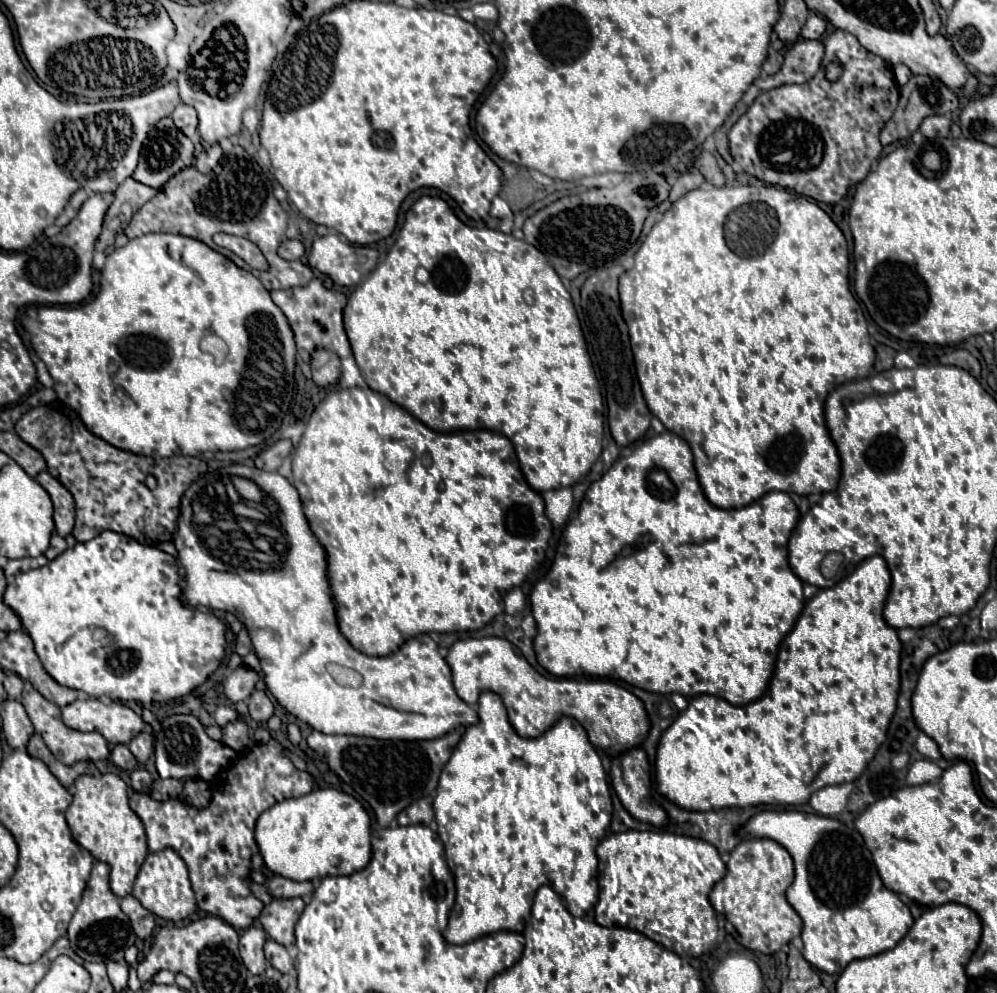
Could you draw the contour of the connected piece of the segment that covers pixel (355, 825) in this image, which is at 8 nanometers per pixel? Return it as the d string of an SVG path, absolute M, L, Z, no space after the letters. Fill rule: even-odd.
M323 788L265 810L257 820L255 840L265 866L273 874L295 878L297 882L345 876L363 870L371 860L371 818L351 794Z

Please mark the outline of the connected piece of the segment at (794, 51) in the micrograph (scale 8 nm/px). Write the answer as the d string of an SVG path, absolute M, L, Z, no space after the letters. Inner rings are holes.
M799 40L787 50L781 70L773 76L757 78L755 86L761 90L771 90L783 84L803 84L817 74L823 54L825 46L821 40Z

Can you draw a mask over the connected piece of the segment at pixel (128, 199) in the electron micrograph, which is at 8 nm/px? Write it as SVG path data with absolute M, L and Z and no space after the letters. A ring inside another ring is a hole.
M127 178L117 190L115 190L115 200L113 204L109 206L109 212L105 216L105 228L111 228L111 230L103 230L95 248L97 250L105 250L109 246L113 246L115 242L115 236L125 232L123 228L129 224L131 216L147 202L151 200L153 196L157 194L155 188L151 186L145 186L133 178Z

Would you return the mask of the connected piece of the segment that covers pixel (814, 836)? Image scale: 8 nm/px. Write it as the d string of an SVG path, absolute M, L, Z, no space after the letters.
M763 810L759 814L753 814L745 822L737 830L737 836L769 838L779 842L791 854L795 862L795 880L787 888L787 900L803 920L803 932L801 932L801 938L805 944L803 958L807 958L811 966L827 974L839 974L851 960L869 958L879 952L895 948L897 942L911 928L913 916L909 908L901 902L901 898L895 892L883 886L861 834L857 830L847 828L843 822L829 816L819 816L819 814L799 812L799 810L783 810L783 812Z

